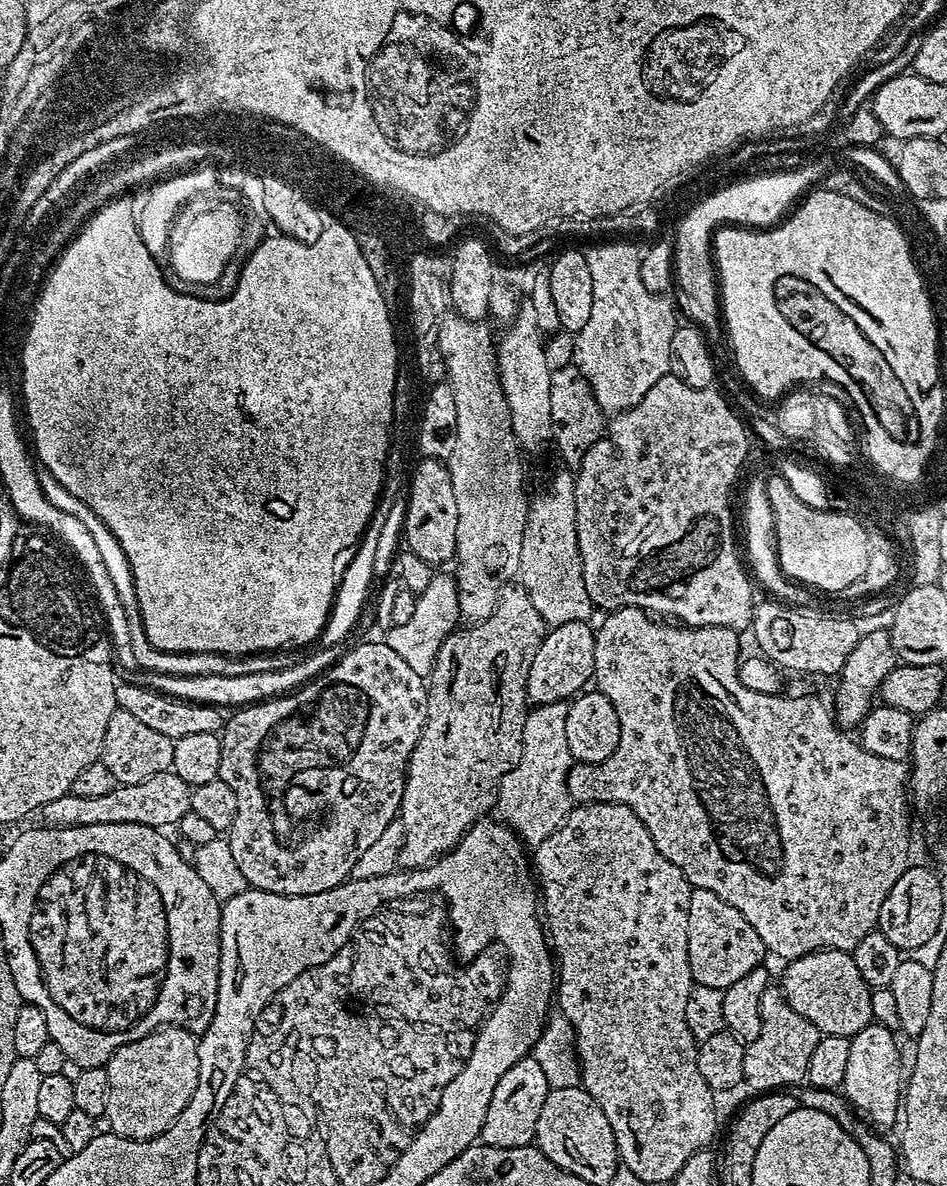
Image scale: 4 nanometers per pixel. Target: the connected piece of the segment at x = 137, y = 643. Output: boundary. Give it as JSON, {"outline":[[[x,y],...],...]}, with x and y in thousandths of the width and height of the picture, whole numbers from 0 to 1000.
{"outline":[[[46,396],[41,399],[41,403],[43,413],[49,420],[63,430],[78,434],[95,447],[96,453],[99,454],[105,466],[112,476],[113,483],[119,487],[120,495],[125,499],[125,507],[132,513],[133,523],[137,528],[137,541],[140,545],[145,561],[158,567],[178,567],[182,570],[230,570],[228,556],[224,556],[224,553],[181,553],[181,551],[169,553],[169,550],[161,550],[161,546],[157,546],[157,543],[149,533],[150,514],[146,511],[139,478],[137,473],[133,471],[129,460],[125,458],[125,454],[120,454],[120,450],[116,450],[116,444],[112,444],[112,440],[108,440],[108,437],[103,437],[103,433],[99,433],[99,430],[95,430],[95,427],[91,427],[91,423],[87,423],[87,420],[78,420],[78,417],[74,417],[74,413],[70,413],[70,410],[65,410],[61,406],[61,403],[57,403],[57,400]]]}

